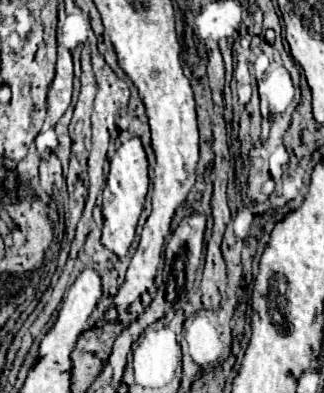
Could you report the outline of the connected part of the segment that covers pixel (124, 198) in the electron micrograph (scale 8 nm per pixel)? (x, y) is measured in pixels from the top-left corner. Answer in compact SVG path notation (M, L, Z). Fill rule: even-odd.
M130 138L116 150L116 154L110 160L110 172L102 202L102 246L114 252L118 258L124 258L128 254L128 248L134 240L134 230L144 206L146 192L148 192L148 160L140 138Z

